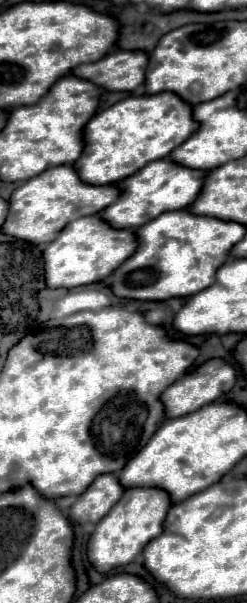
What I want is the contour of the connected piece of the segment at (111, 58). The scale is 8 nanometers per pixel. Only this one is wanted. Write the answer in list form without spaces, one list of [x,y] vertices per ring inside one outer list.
[[[116,50],[116,52],[106,54],[98,62],[76,66],[72,74],[76,78],[94,82],[96,86],[104,90],[132,92],[144,84],[146,64],[148,64],[148,56],[140,50],[136,52]]]

